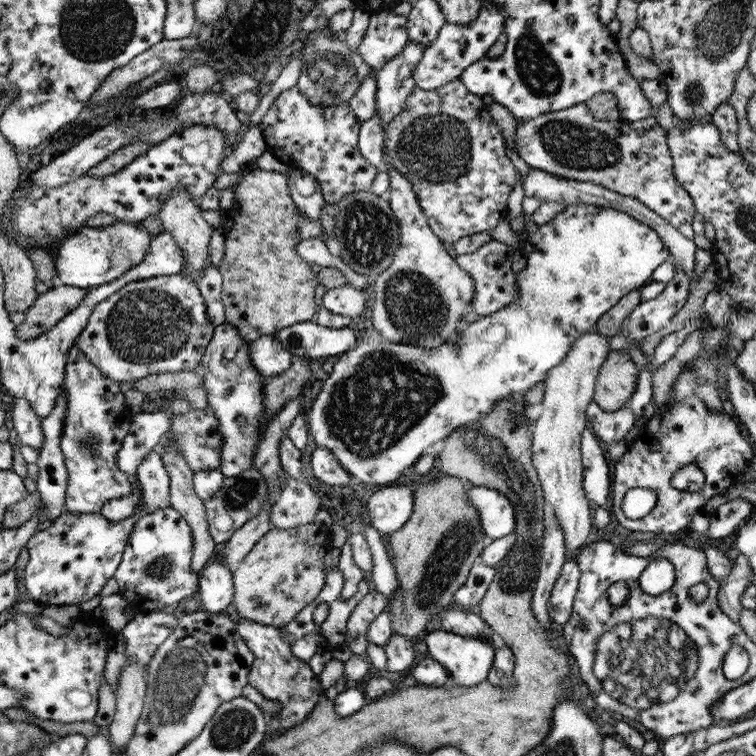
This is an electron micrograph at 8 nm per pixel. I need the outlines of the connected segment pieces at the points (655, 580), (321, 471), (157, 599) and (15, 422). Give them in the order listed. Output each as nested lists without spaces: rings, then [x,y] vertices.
[[[665,558],[650,562],[638,579],[640,588],[651,595],[662,594],[670,590],[674,581],[674,565]]]
[[[324,447],[314,450],[311,460],[310,464],[314,469],[312,472],[323,486],[346,487],[354,478],[348,471],[344,471],[344,468],[336,461],[334,453]]]
[[[172,506],[139,518],[114,576],[119,592],[128,597],[129,607],[139,613],[171,610],[192,598],[199,589],[199,574],[192,566],[192,532],[187,519]]]
[[[14,399],[12,426],[20,438],[20,444],[40,450],[44,445],[43,420],[35,413],[31,404],[24,399]]]

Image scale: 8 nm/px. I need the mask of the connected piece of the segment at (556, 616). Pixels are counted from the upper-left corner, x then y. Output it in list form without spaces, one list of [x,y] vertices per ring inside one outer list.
[[[574,559],[567,560],[561,568],[561,573],[556,579],[552,594],[549,598],[549,613],[552,620],[564,625],[572,616],[573,602],[579,585],[579,571]]]

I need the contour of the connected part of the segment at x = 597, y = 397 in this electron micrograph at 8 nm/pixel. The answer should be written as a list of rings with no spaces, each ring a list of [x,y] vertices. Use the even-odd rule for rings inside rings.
[[[610,350],[600,367],[593,401],[604,412],[619,411],[634,394],[637,374],[628,351]]]

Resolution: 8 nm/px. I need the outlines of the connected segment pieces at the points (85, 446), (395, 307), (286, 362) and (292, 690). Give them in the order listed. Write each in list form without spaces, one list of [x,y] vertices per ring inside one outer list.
[[[73,344],[68,353],[67,380],[63,392],[68,397],[68,416],[62,438],[68,482],[64,511],[72,514],[98,513],[115,498],[128,496],[132,484],[128,475],[120,471],[118,453],[122,440],[130,433],[130,414],[126,414],[127,400],[118,381],[105,375],[92,363],[81,348]]]
[[[385,158],[384,169],[389,174],[388,202],[399,220],[401,235],[390,266],[372,282],[375,300],[371,320],[386,342],[438,348],[464,325],[461,318],[475,297],[474,279],[433,233],[410,180],[392,165],[388,166],[388,158]]]
[[[273,334],[253,340],[249,352],[254,366],[264,378],[287,371],[293,359],[293,354],[284,350],[280,339]]]
[[[240,617],[237,623],[238,634],[254,653],[251,670],[247,676],[249,686],[256,688],[267,699],[283,704],[278,716],[268,718],[267,737],[284,734],[288,729],[301,724],[315,709],[318,701],[325,696],[319,676],[310,669],[309,662],[298,659],[290,649],[291,645],[281,627],[266,626]]]

